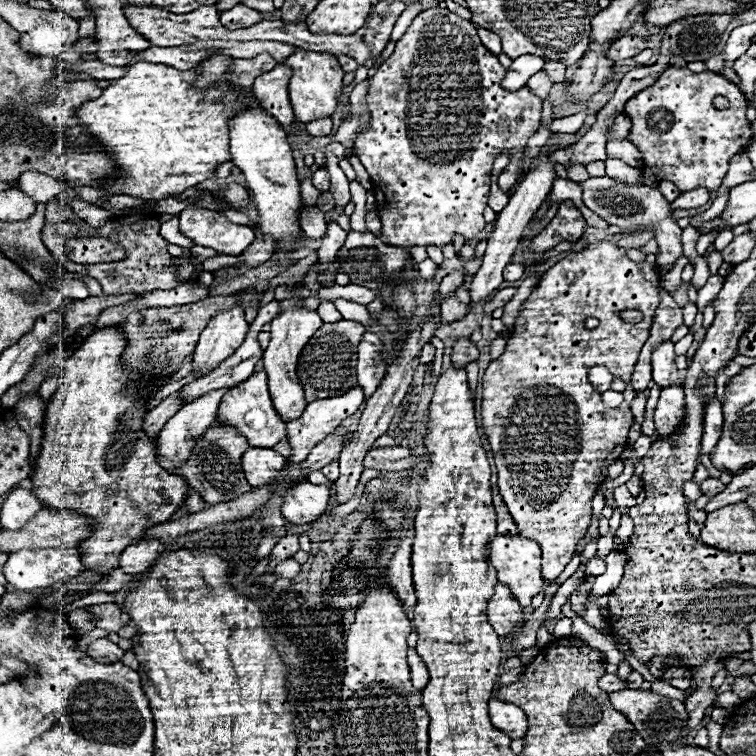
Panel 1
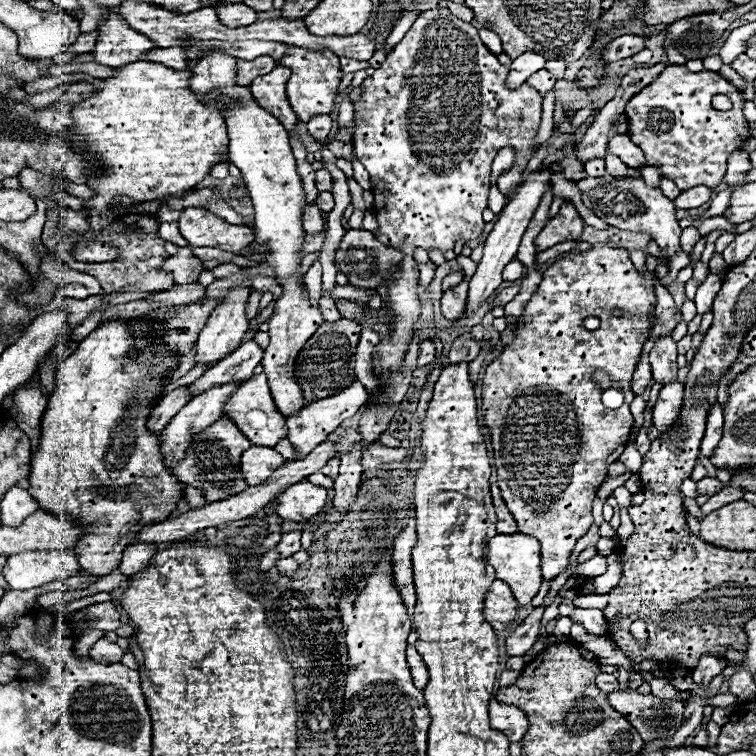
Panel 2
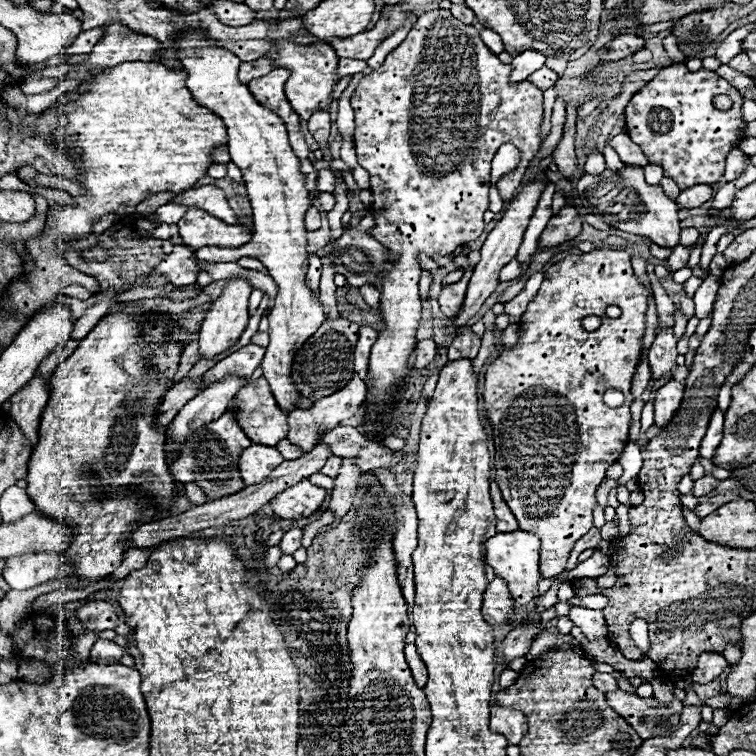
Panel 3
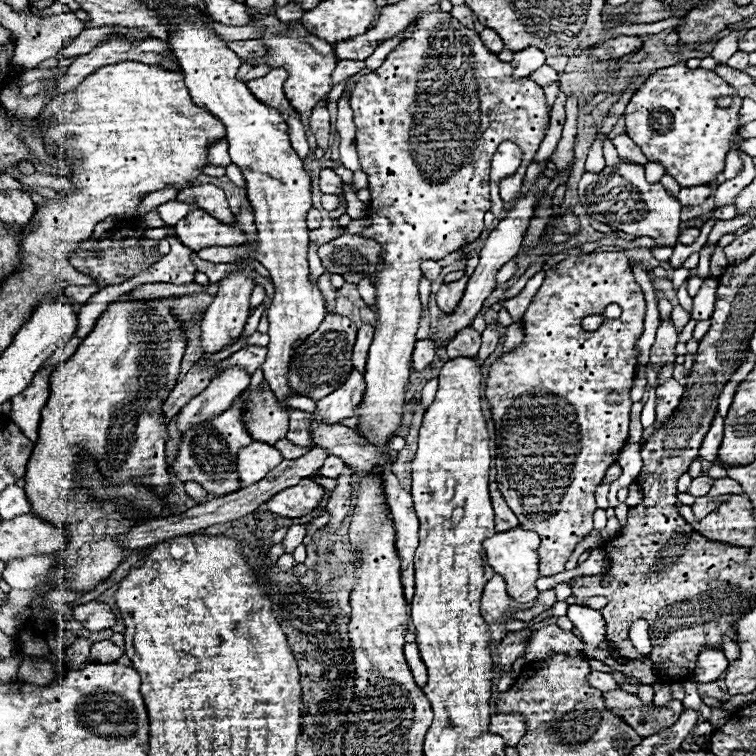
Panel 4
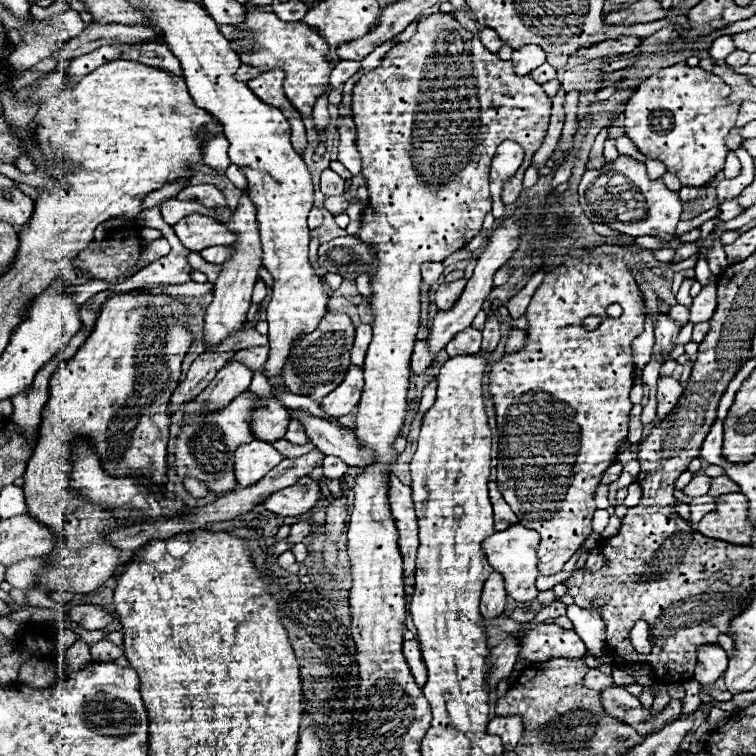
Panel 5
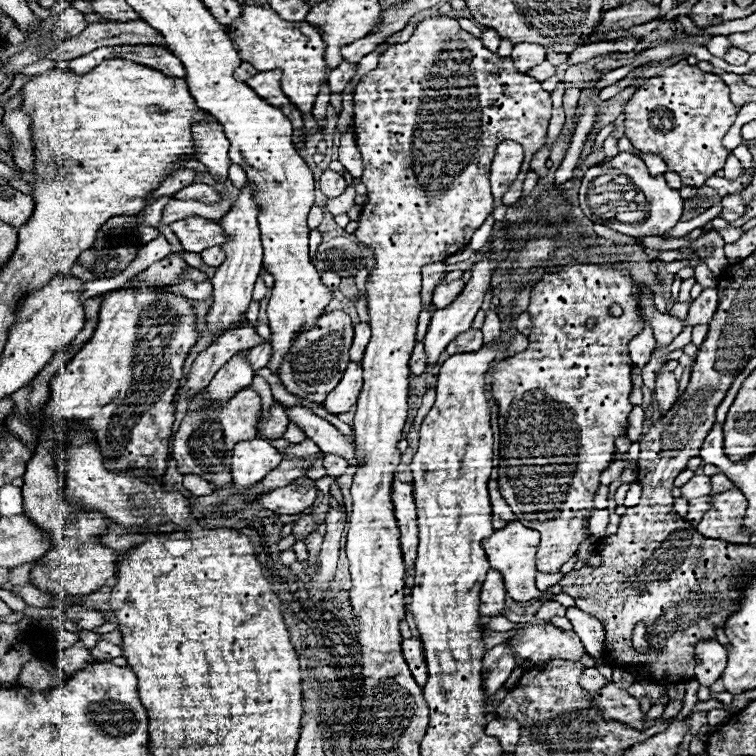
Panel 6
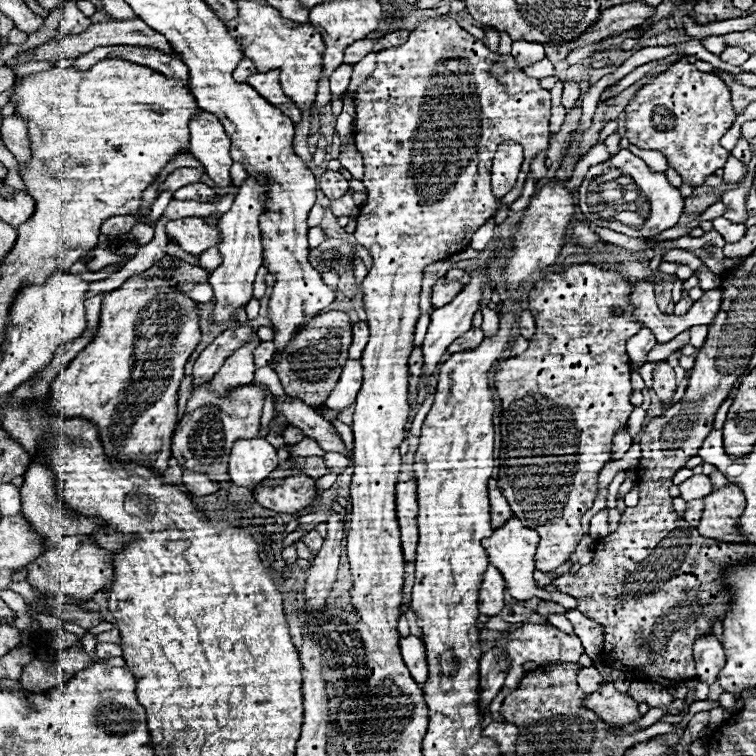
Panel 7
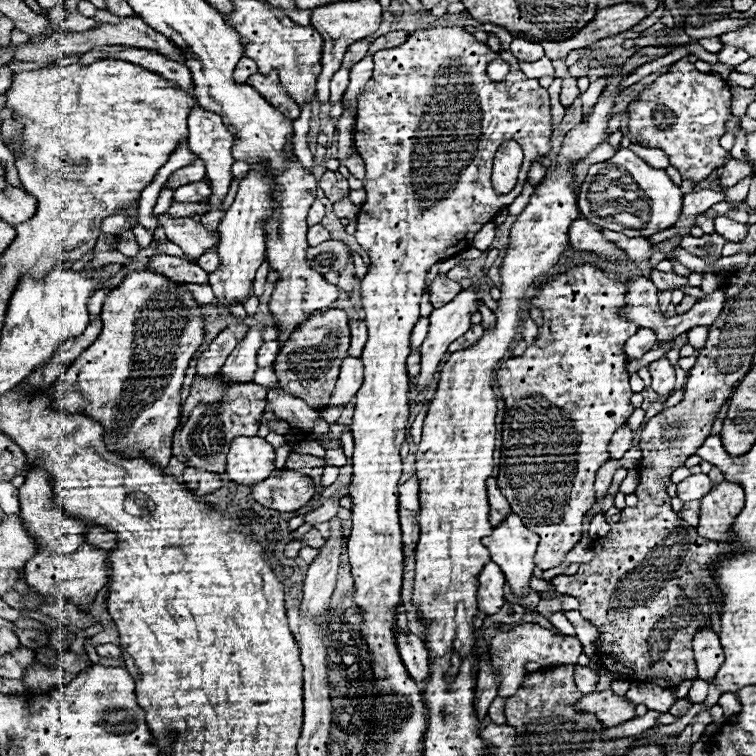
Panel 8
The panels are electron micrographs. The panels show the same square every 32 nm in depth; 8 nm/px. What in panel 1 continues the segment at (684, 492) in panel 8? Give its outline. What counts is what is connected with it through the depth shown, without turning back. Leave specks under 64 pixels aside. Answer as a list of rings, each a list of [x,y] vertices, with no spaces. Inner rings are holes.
[[[706,478],[704,482],[700,482],[700,492],[706,494],[706,496],[714,496],[714,494],[720,494],[722,490],[726,488],[726,484],[722,484],[718,478]]]

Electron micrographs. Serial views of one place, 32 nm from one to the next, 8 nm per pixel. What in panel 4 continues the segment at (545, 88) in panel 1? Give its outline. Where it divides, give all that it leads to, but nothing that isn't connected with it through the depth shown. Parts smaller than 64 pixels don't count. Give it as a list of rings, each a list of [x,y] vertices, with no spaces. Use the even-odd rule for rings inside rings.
[[[544,64],[532,72],[529,78],[536,82],[539,86],[544,87],[550,84],[550,82],[558,81],[558,73],[549,65]]]

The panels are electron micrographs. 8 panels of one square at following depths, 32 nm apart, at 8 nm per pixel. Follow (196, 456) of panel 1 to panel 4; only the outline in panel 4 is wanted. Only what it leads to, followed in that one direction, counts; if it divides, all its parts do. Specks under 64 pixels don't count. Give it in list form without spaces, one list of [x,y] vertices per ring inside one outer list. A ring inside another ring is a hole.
[[[236,398],[228,410],[224,410],[220,416],[214,416],[210,420],[204,420],[202,424],[188,428],[178,442],[178,456],[172,464],[174,474],[186,482],[188,478],[194,478],[196,482],[202,482],[206,486],[208,494],[226,494],[240,490],[238,476],[234,474],[234,450],[238,446],[246,446],[246,442],[252,442],[242,418],[246,414],[246,400]]]

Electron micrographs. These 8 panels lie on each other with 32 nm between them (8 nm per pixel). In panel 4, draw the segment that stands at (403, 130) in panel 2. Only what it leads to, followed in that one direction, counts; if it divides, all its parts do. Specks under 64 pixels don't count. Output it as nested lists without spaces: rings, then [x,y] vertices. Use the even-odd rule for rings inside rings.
[[[450,12],[422,14],[416,20],[412,36],[400,42],[386,56],[380,68],[364,74],[356,82],[350,106],[354,110],[360,166],[368,174],[368,190],[372,196],[366,212],[370,226],[362,230],[362,238],[370,238],[382,248],[382,268],[374,280],[374,312],[378,318],[366,360],[366,390],[358,406],[358,434],[390,458],[394,452],[388,450],[388,442],[396,436],[402,424],[410,358],[420,322],[420,262],[440,260],[480,236],[484,230],[484,214],[490,210],[490,160],[498,144],[504,140],[516,142],[522,148],[524,158],[514,174],[514,180],[504,180],[502,196],[508,204],[520,196],[526,166],[532,162],[546,134],[548,106],[542,86],[530,78],[512,78],[512,64],[498,60],[498,56],[482,44],[478,32],[464,28],[456,18],[452,18]]]

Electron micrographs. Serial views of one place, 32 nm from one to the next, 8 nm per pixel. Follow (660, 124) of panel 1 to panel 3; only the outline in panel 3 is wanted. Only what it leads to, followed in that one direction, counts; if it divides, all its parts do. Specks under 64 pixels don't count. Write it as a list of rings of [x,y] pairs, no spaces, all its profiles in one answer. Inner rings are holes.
[[[686,64],[662,68],[626,106],[626,134],[646,154],[650,164],[660,164],[664,176],[676,180],[680,190],[698,184],[716,184],[724,174],[728,152],[742,140],[742,96],[734,86],[710,70],[690,72]],[[726,94],[734,106],[730,110],[714,108],[714,98]]]

